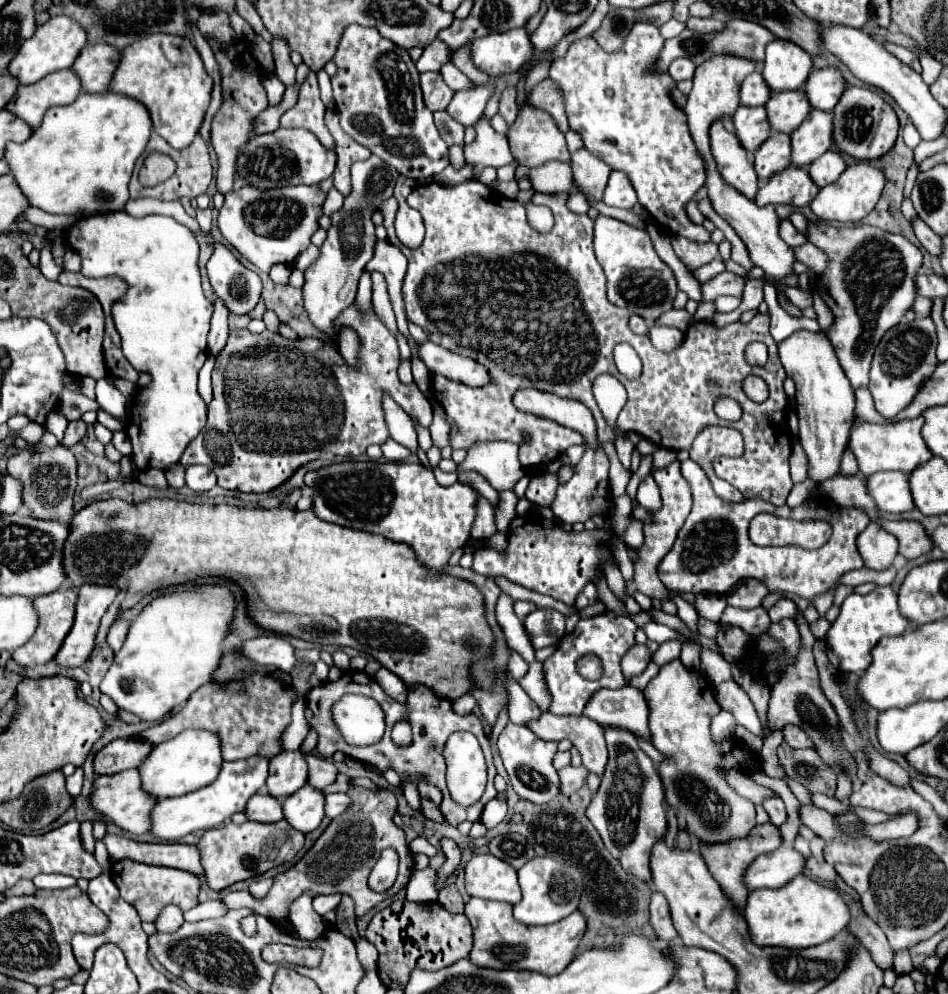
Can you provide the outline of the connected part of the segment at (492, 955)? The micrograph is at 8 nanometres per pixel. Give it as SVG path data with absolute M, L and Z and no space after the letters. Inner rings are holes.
M471 898L465 906L465 914L475 930L475 942L469 958L473 964L483 968L533 970L545 976L555 976L575 958L575 950L585 934L585 916L581 912L573 912L571 916L549 926L525 926L513 918L511 904Z

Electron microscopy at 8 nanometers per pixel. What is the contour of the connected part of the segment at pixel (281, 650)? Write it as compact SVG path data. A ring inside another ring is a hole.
M259 636L247 640L241 646L241 654L251 658L253 662L275 666L283 672L291 672L297 662L295 648L285 638L279 636Z

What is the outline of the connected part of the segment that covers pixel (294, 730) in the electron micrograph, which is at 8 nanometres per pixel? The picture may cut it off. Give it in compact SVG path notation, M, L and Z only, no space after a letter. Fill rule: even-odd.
M297 698L293 704L293 722L283 734L283 748L299 750L307 732L309 732L309 724L305 720L305 698Z

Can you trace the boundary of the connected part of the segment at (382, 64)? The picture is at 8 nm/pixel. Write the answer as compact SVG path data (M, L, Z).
M351 24L343 32L333 62L339 72L331 84L345 134L413 180L429 178L449 166L449 146L433 124L433 112L423 104L419 72L405 48L383 38L375 28Z

